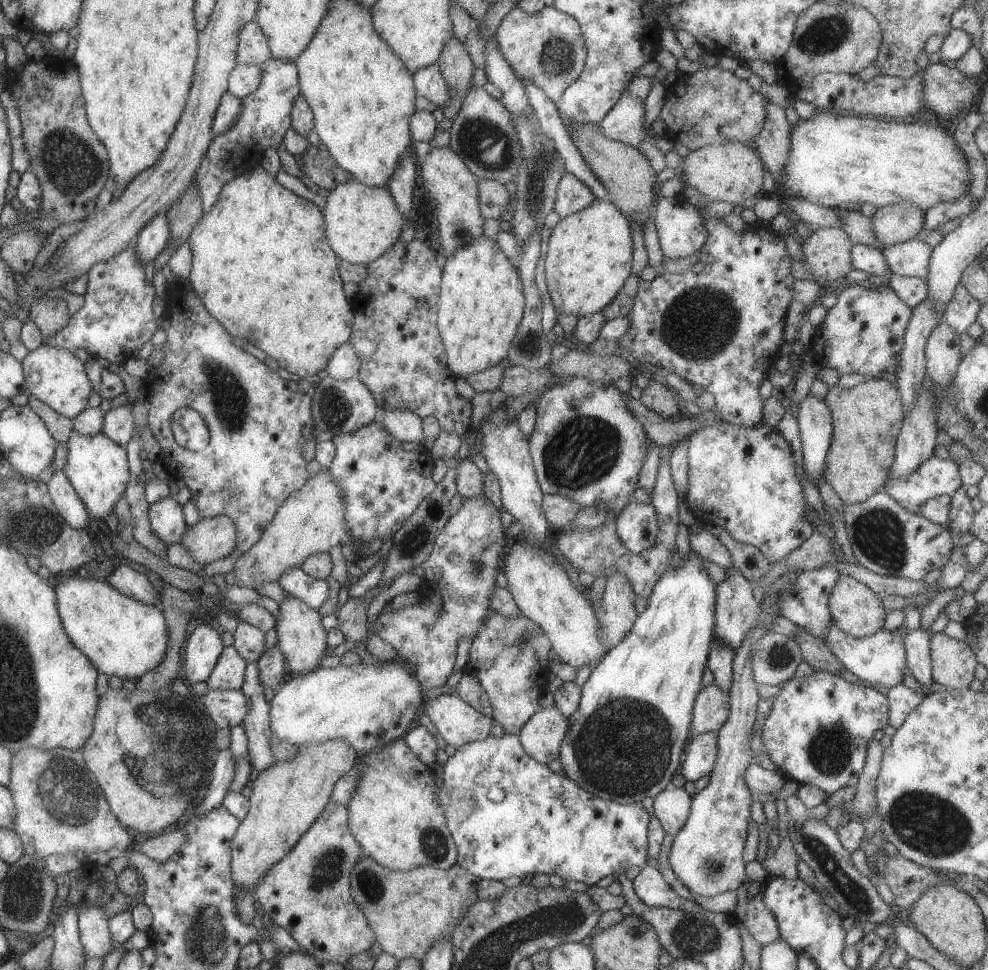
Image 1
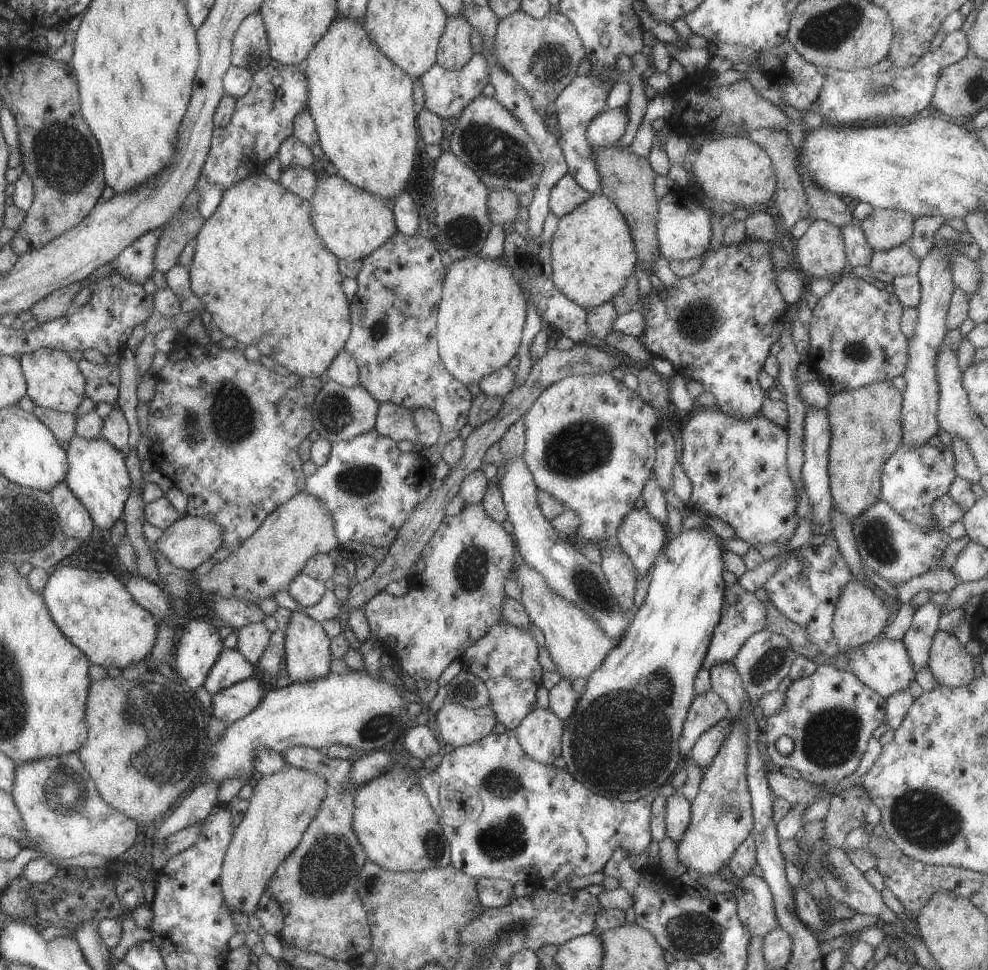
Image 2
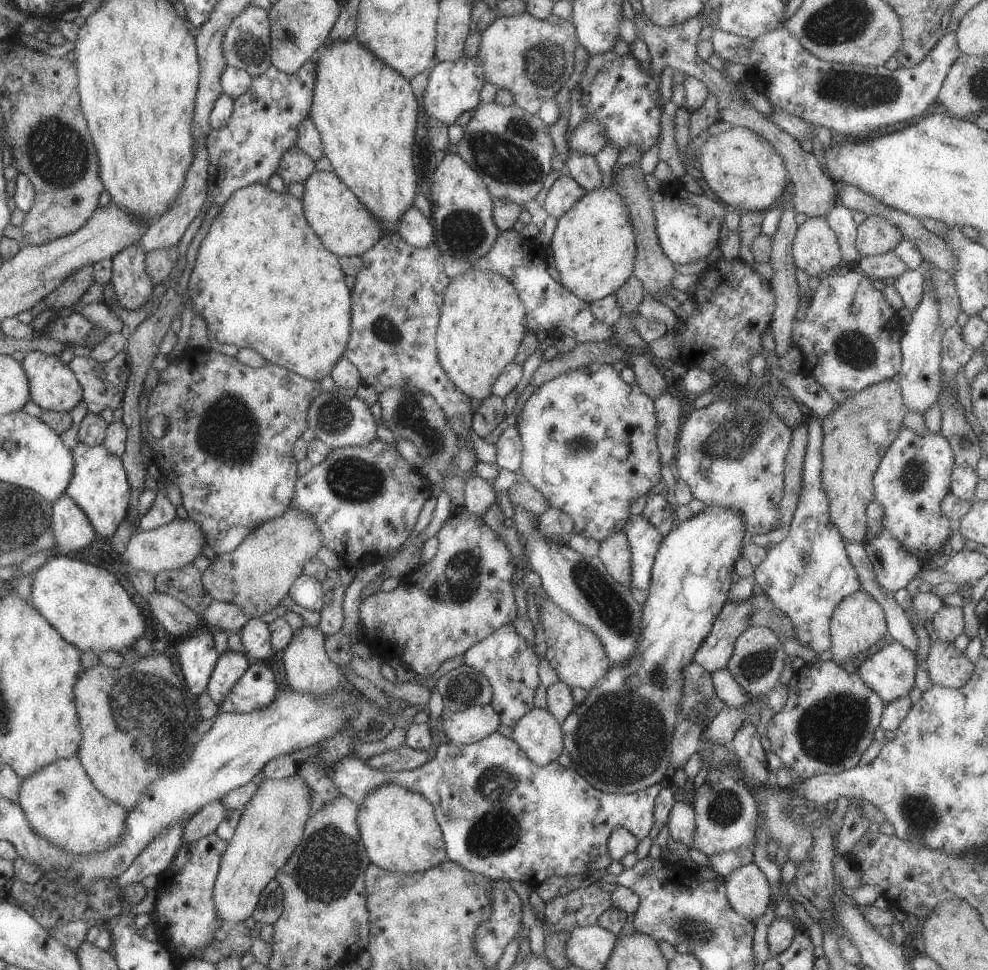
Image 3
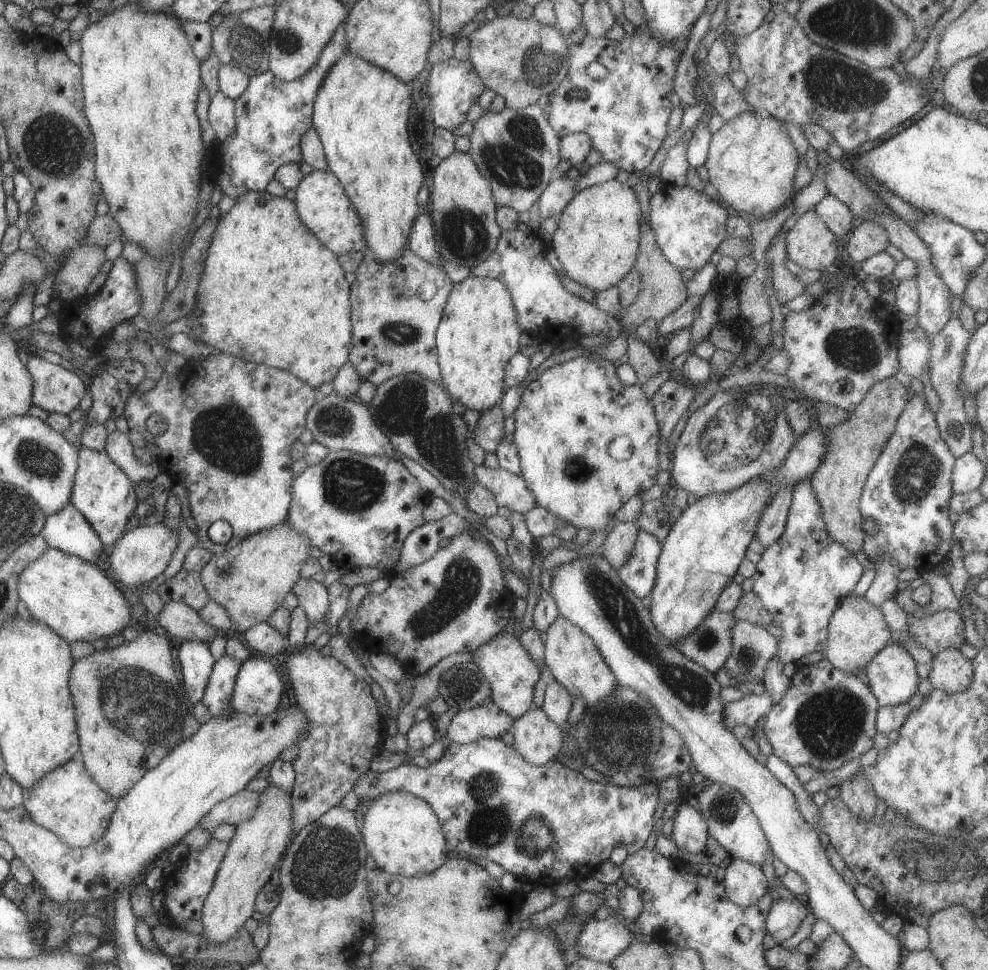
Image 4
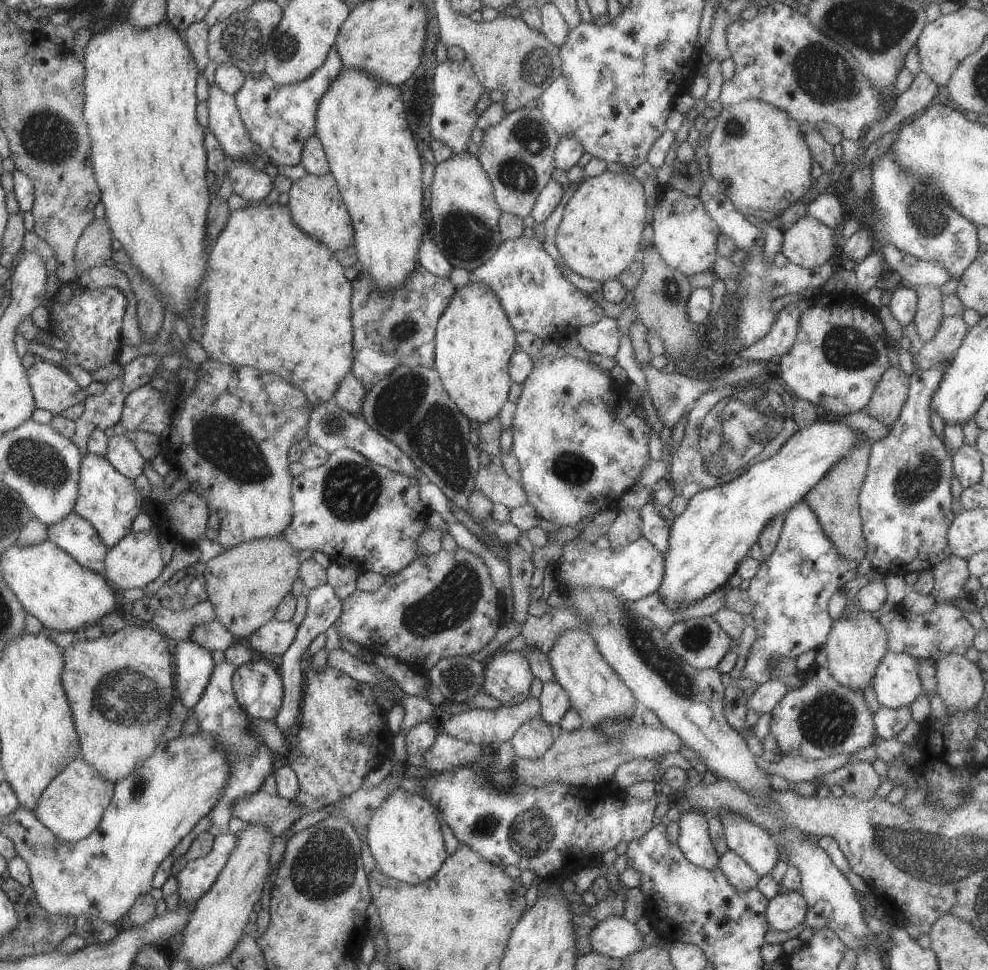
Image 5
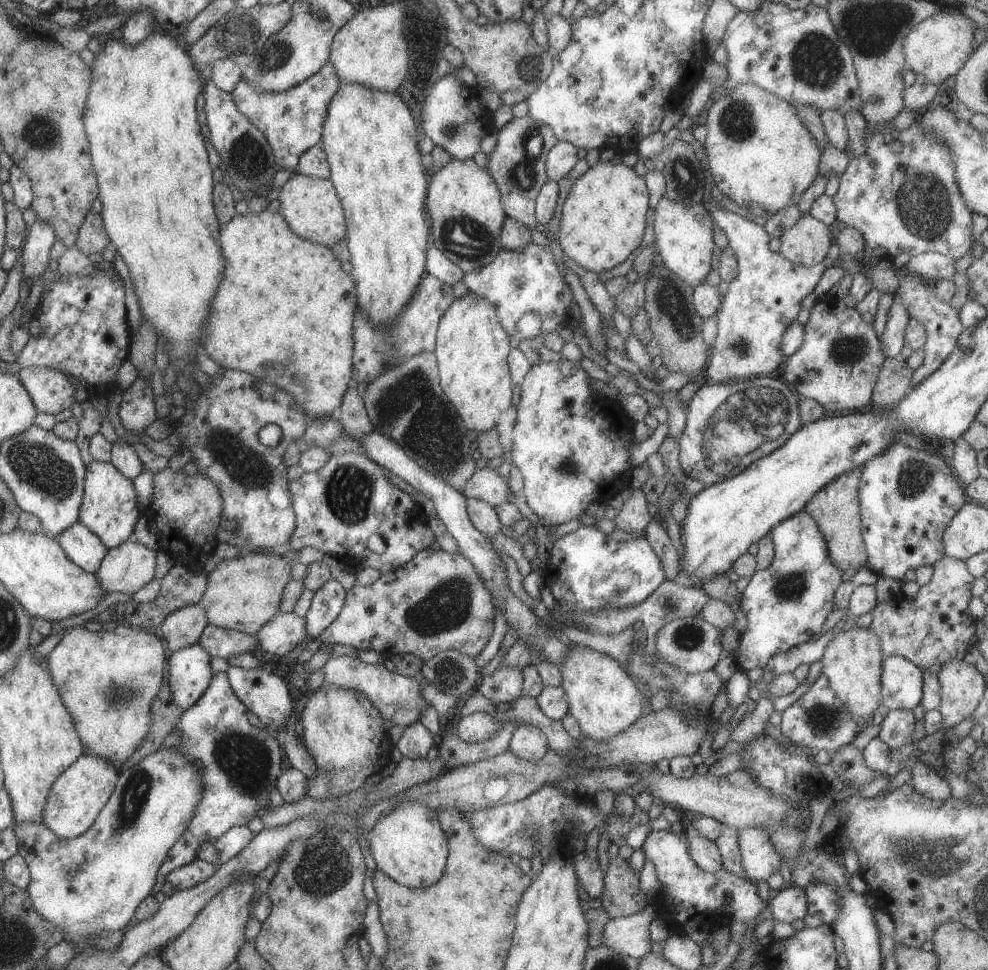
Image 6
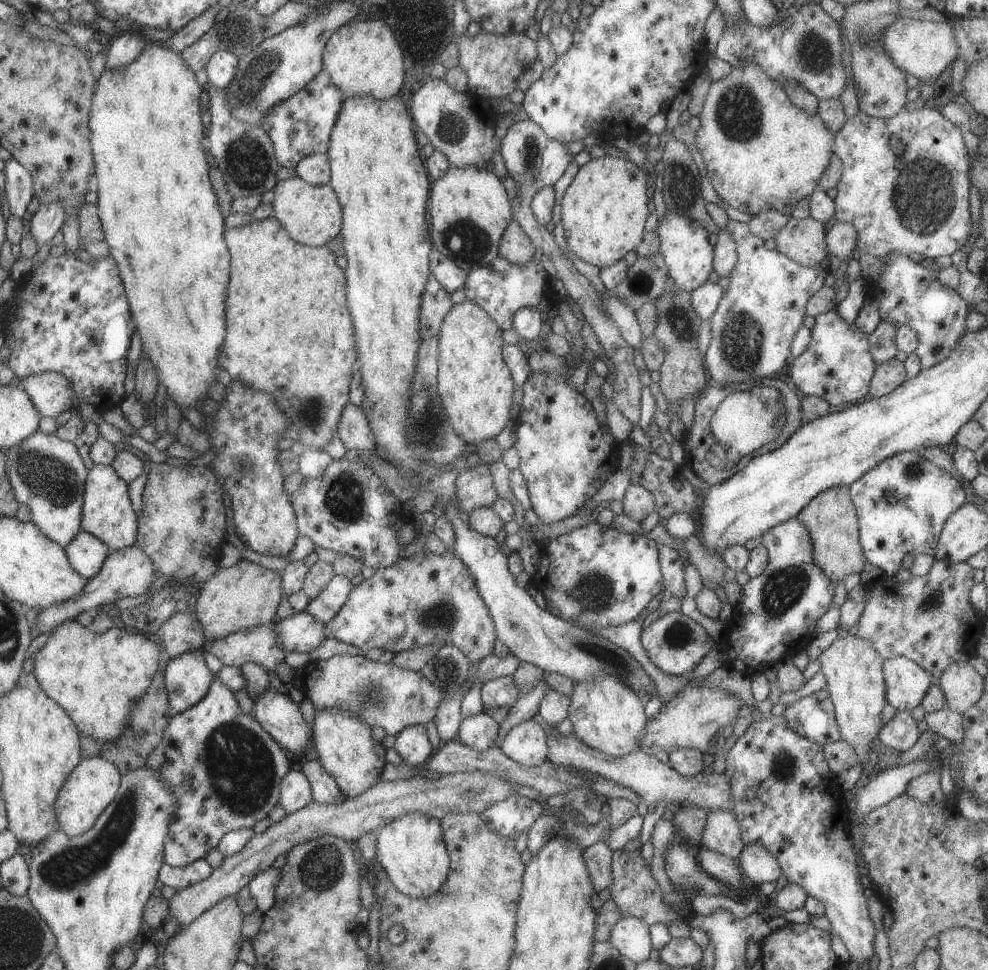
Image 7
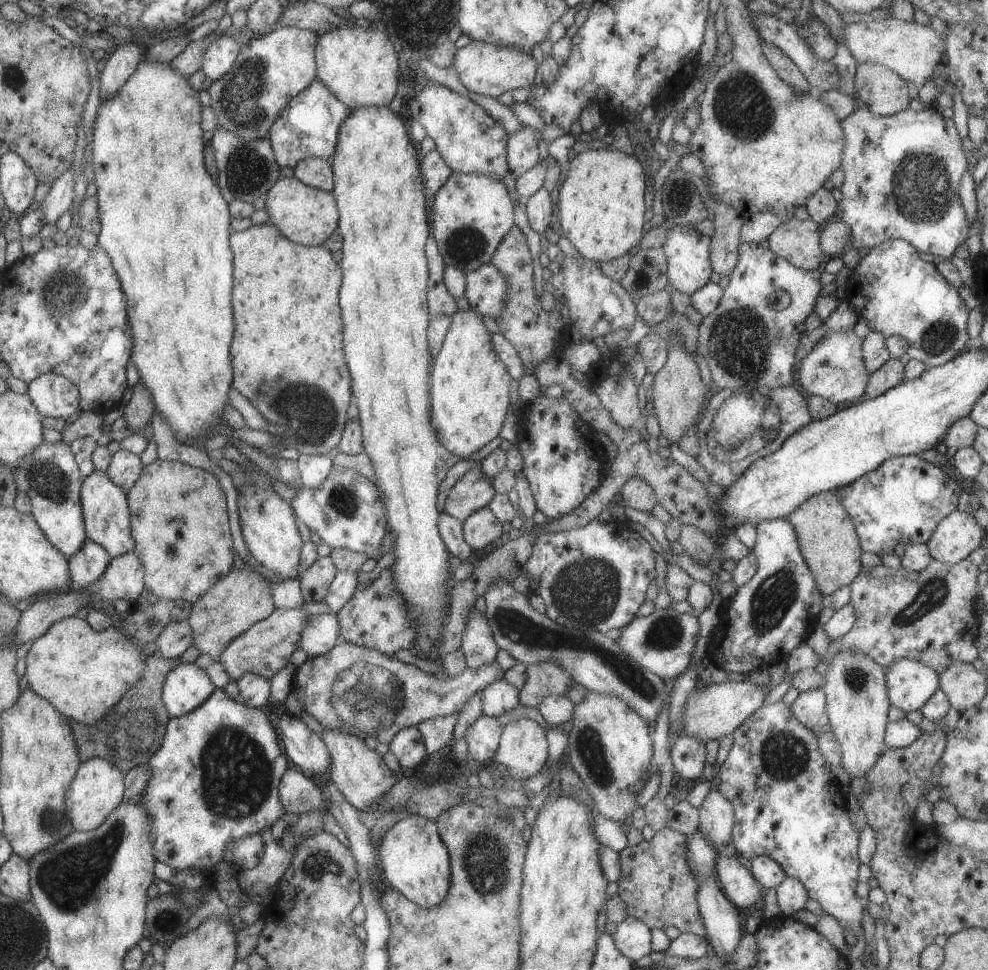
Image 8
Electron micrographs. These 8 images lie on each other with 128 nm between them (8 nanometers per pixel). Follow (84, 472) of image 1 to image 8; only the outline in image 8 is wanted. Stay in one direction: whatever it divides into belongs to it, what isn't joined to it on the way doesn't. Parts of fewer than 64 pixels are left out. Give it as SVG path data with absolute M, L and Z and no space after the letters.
M93 470L80 486L80 505L86 538L100 544L110 558L132 551L134 540L130 533L130 512L125 490L117 486L106 472Z

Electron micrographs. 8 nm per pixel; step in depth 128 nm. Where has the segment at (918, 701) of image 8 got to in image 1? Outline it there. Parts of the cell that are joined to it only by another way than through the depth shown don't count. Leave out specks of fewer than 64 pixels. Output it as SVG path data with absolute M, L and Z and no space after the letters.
M833 621L823 634L823 644L827 650L837 658L837 661L855 675L859 680L868 682L871 686L882 686L890 689L901 684L903 672L906 668L906 654L902 642L902 636L897 631L877 630L875 634L853 638L849 634L843 634Z

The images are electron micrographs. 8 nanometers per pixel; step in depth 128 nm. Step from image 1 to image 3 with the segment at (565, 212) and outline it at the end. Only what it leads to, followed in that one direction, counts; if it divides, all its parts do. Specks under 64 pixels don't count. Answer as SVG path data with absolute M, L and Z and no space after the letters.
M561 176L548 182L546 190L547 195L542 208L548 216L555 219L559 219L563 212L567 212L586 192L569 176Z

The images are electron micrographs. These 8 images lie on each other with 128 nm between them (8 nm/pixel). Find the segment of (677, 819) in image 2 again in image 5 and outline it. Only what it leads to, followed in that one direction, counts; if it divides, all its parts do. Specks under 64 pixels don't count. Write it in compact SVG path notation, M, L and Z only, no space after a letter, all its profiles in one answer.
M691 808L680 814L678 827L676 845L691 864L707 870L717 866L719 856L711 844L704 815Z

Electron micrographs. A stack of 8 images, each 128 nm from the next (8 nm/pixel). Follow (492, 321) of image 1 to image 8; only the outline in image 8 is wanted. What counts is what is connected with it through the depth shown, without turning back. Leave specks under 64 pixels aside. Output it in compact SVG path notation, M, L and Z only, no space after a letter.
M471 308L457 309L451 314L441 348L430 368L431 418L435 422L439 440L445 446L445 450L458 456L460 460L467 459L471 453L499 434L507 409L510 408L509 382L511 382L511 378L505 365L498 359L493 350L491 333L487 331L482 317Z

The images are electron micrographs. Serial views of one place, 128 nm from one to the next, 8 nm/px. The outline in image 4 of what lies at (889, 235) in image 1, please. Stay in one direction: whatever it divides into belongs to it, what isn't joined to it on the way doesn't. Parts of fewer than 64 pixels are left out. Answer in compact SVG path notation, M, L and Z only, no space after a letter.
M868 219L855 226L847 237L847 256L856 264L880 253L890 244L884 228Z

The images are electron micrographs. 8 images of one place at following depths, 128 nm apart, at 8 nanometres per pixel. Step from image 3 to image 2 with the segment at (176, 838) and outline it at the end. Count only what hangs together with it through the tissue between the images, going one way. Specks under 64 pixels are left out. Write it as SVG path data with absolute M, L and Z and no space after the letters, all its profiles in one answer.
M202 782L195 786L193 792L182 796L173 808L165 814L165 820L161 822L155 832L153 842L161 842L167 836L195 824L202 822L217 805L217 788L220 784L215 782Z

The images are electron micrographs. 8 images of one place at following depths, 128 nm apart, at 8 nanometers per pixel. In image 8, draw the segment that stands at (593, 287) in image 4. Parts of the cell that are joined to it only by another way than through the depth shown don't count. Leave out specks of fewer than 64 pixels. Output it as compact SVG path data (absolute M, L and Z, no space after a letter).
M587 150L571 154L569 168L558 190L558 217L562 235L576 248L581 258L595 263L606 263L635 246L643 236L643 212L648 203L644 198L645 174L635 155L617 150Z

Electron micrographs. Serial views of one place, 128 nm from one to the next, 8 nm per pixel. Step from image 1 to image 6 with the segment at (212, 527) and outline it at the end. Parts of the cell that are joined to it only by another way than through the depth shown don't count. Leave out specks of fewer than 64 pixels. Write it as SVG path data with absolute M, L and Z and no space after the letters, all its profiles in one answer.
M133 535L107 549L95 576L107 592L132 595L144 587L155 574L155 551L137 542Z

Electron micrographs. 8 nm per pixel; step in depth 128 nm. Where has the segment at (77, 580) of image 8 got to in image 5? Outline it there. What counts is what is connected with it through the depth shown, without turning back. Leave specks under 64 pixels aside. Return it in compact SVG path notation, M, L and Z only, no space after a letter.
M75 511L46 526L46 538L73 557L82 567L104 576L106 547L97 531Z

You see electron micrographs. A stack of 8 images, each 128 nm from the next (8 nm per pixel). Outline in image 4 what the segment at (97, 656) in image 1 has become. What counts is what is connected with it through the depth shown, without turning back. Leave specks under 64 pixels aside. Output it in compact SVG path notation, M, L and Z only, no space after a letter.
M47 547L37 560L27 565L17 579L17 594L25 604L31 617L49 626L68 643L75 641L93 642L95 638L106 640L109 636L120 634L129 626L131 616L129 606L119 588L95 564L82 558Z

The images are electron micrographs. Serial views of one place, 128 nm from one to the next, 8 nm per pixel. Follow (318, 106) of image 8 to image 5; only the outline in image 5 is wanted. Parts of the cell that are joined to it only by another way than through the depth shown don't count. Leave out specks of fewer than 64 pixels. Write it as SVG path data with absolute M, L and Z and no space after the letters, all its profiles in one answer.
M335 45L326 54L323 64L301 82L290 85L275 84L264 72L244 76L242 87L234 94L236 107L256 150L274 167L295 166L300 163L303 143L315 134L315 111L318 100L329 83L344 68Z

